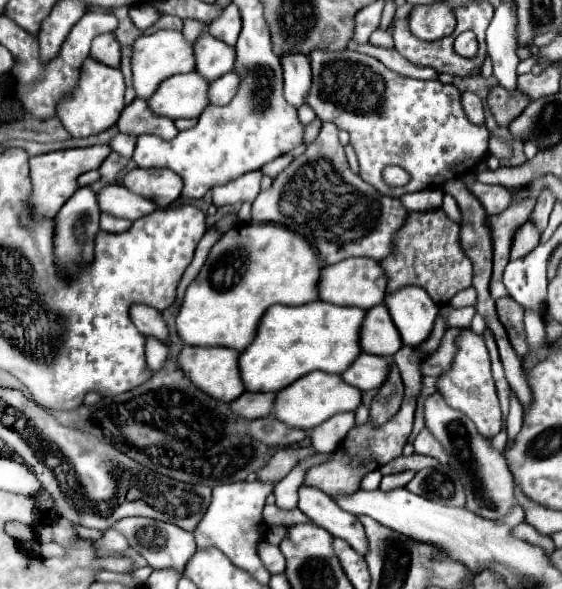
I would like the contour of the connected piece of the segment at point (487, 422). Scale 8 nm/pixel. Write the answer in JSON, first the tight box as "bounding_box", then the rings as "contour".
{"bounding_box":[437,329,501,439],"contour":[[[463,329],[455,339],[455,347],[457,351],[451,369],[437,377],[437,391],[443,395],[447,405],[465,413],[475,423],[479,433],[491,439],[501,431],[501,409],[499,409],[495,381],[491,375],[491,359],[489,359],[487,345],[483,337],[477,335],[473,329]]]}

